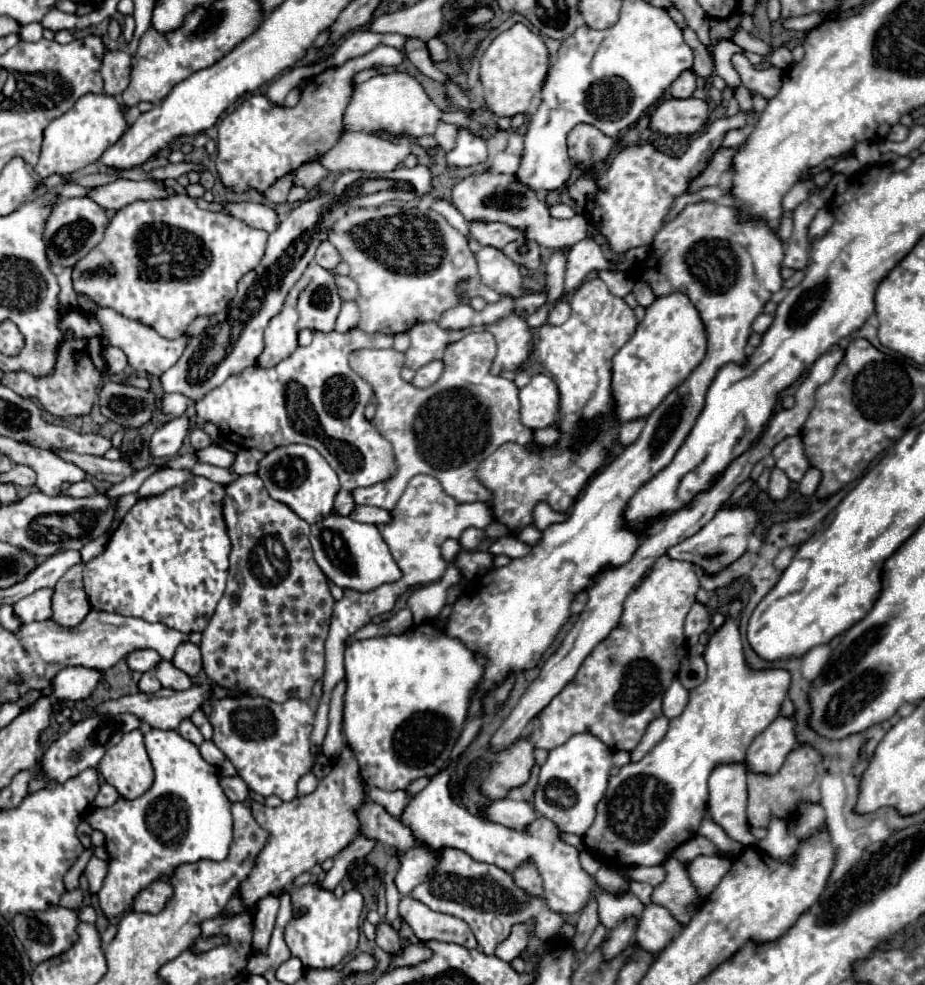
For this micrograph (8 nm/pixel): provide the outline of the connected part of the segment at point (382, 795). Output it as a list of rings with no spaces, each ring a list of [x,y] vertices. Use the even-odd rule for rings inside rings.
[[[366,783],[362,787],[364,787],[364,793],[372,801],[384,805],[388,809],[388,813],[394,815],[394,817],[400,817],[402,809],[406,807],[406,801],[410,801],[410,797],[404,791],[392,791],[392,793],[388,793],[388,791],[382,791],[382,789],[378,789],[374,785],[366,785]]]

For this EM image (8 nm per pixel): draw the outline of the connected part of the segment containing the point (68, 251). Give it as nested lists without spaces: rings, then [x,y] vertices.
[[[76,197],[76,199],[62,199],[56,209],[50,213],[50,219],[46,223],[46,253],[50,257],[52,265],[64,265],[72,267],[76,265],[82,257],[86,257],[100,241],[102,235],[108,227],[108,215],[106,209],[100,207],[94,199],[90,197]]]

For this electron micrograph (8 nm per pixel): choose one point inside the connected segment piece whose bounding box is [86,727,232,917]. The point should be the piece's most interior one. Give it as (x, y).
(184, 817)

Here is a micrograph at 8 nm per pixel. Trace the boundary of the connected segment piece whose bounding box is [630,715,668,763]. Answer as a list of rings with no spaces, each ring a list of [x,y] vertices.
[[[658,717],[658,719],[654,719],[650,725],[648,725],[648,729],[646,729],[646,733],[644,733],[644,737],[642,737],[642,743],[638,745],[638,749],[634,749],[632,751],[632,761],[634,763],[638,763],[662,737],[664,737],[664,733],[666,733],[666,729],[668,729],[668,717]]]

